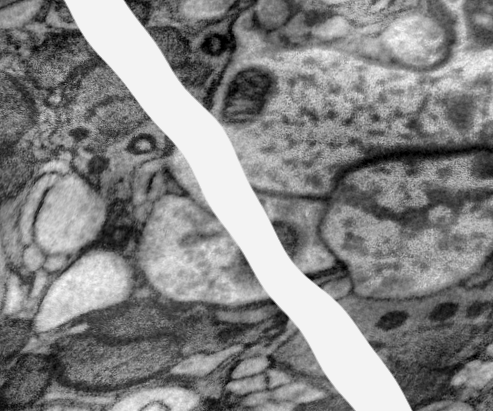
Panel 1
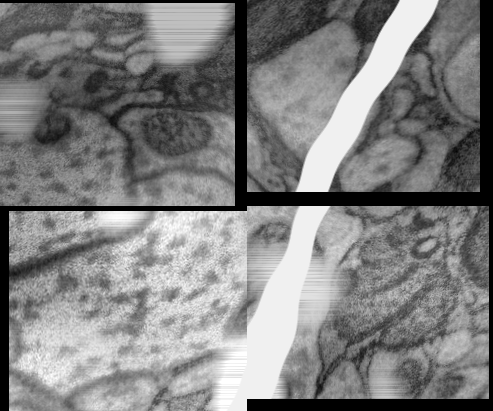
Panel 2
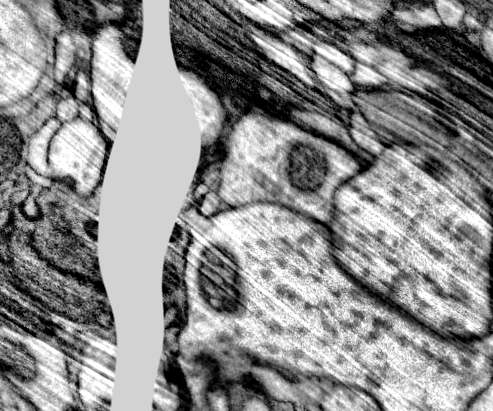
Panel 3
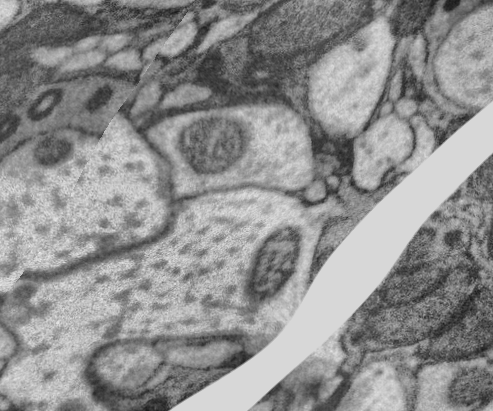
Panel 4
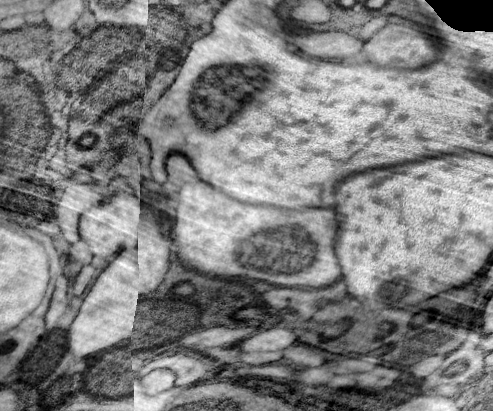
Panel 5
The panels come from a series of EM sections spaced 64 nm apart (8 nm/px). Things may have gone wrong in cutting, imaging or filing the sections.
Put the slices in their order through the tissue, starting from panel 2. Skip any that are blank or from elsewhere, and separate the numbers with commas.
2, 5, 4, 3, 1

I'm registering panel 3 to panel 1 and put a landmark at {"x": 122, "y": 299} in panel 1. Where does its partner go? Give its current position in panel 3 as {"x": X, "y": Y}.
{"x": 206, "y": 96}

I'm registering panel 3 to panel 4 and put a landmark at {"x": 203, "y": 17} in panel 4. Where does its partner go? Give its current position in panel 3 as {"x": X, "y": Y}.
{"x": 309, "y": 49}

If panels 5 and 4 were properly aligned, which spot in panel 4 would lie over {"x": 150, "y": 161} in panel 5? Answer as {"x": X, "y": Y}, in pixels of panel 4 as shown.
{"x": 339, "y": 185}

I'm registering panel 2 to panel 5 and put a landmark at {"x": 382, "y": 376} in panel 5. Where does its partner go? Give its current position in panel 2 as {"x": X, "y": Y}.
{"x": 37, "y": 45}

